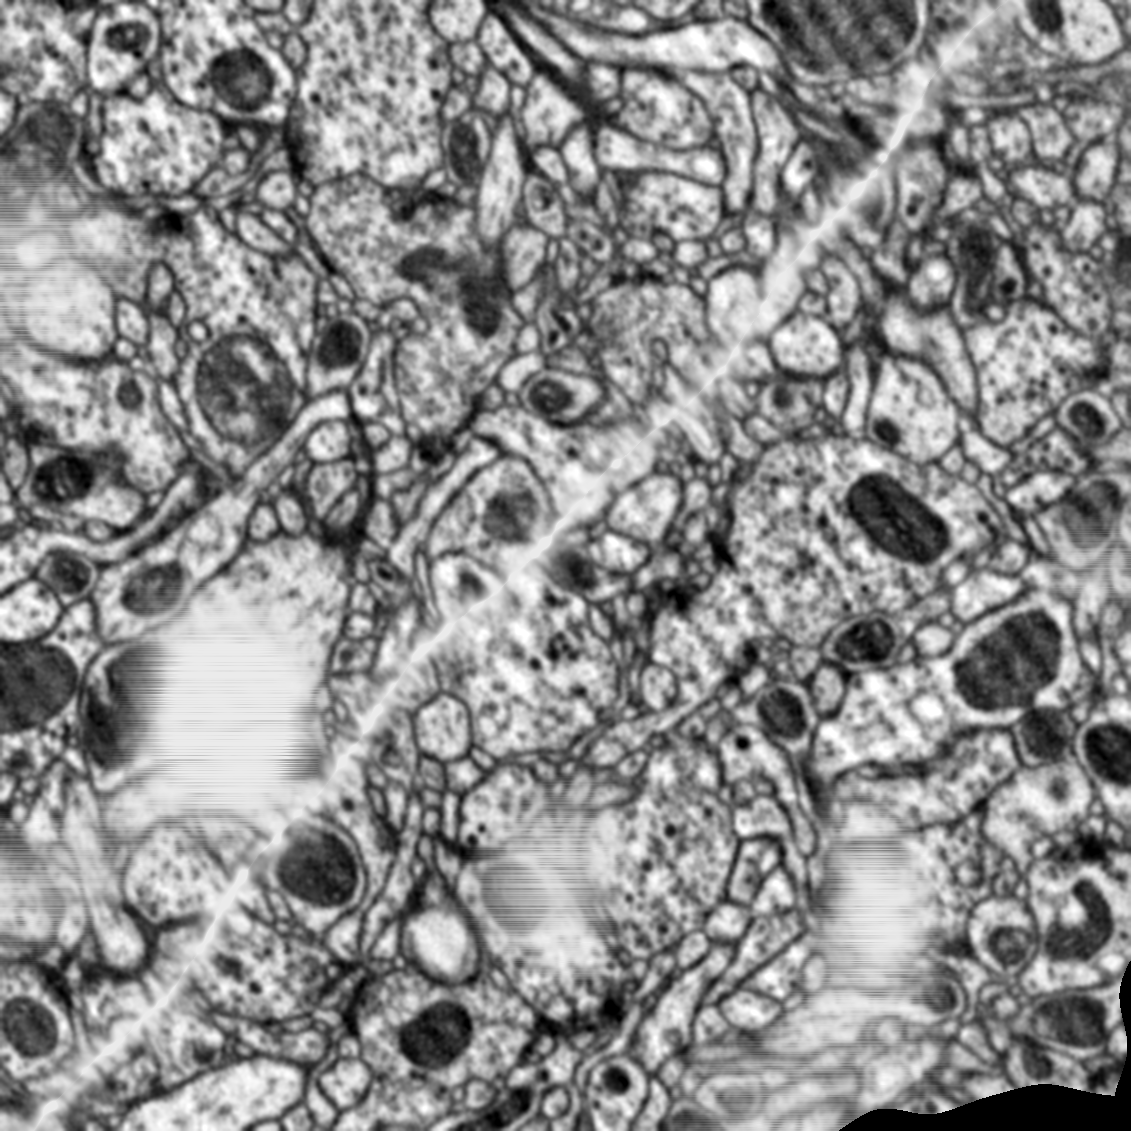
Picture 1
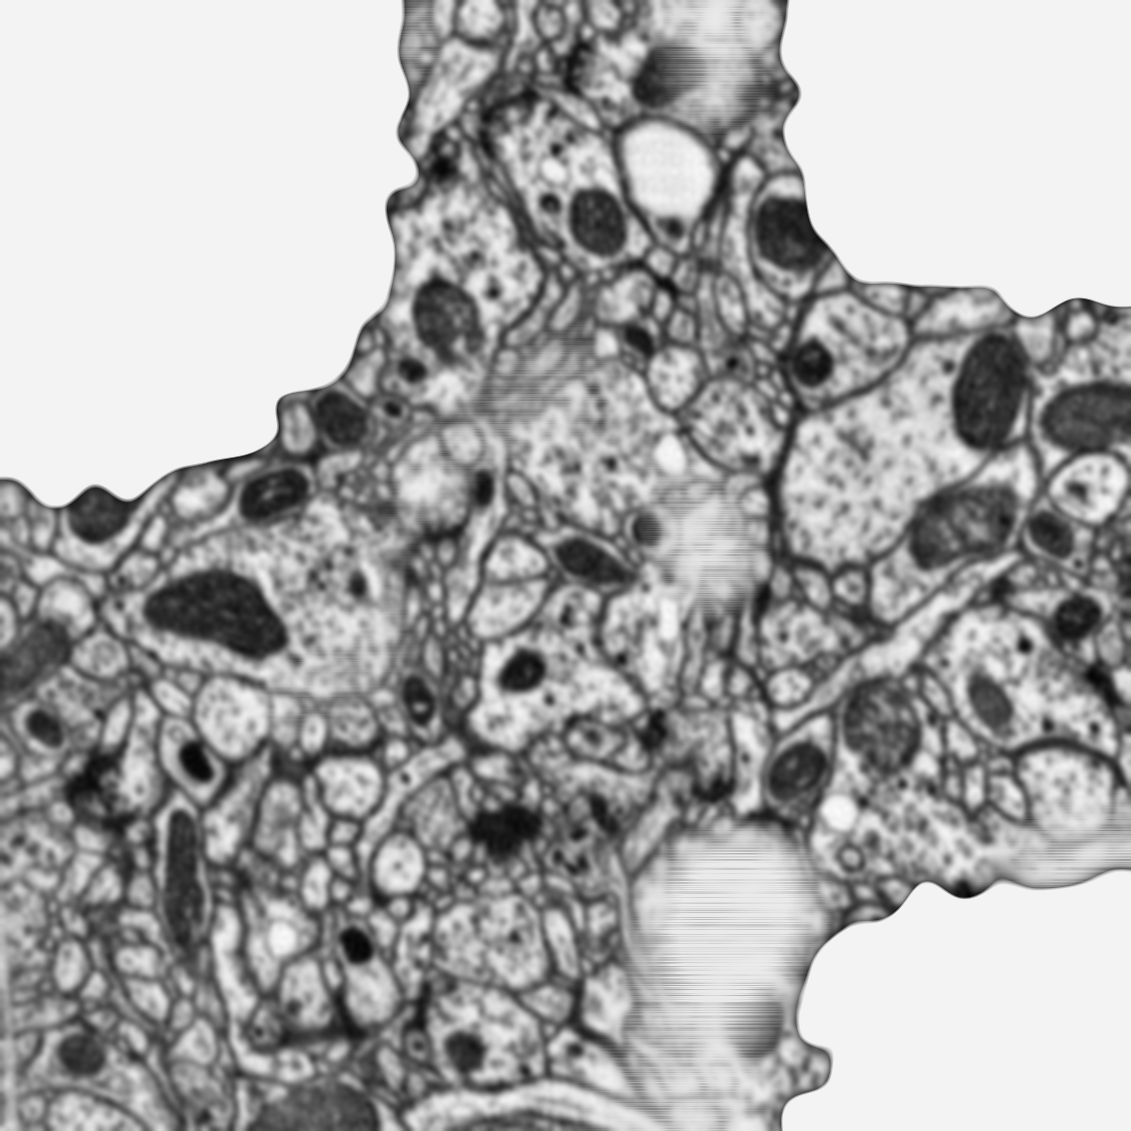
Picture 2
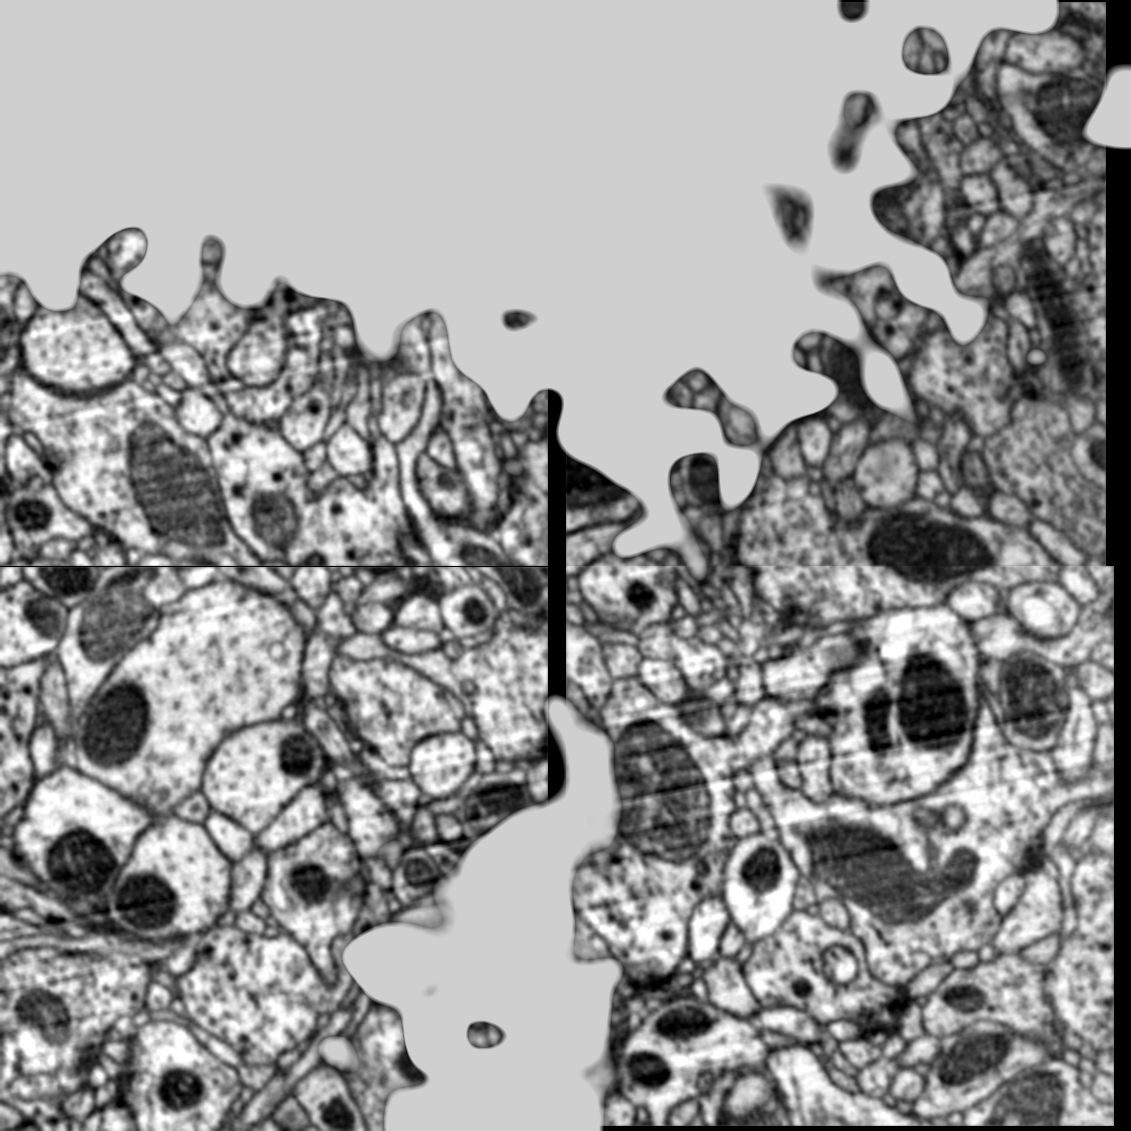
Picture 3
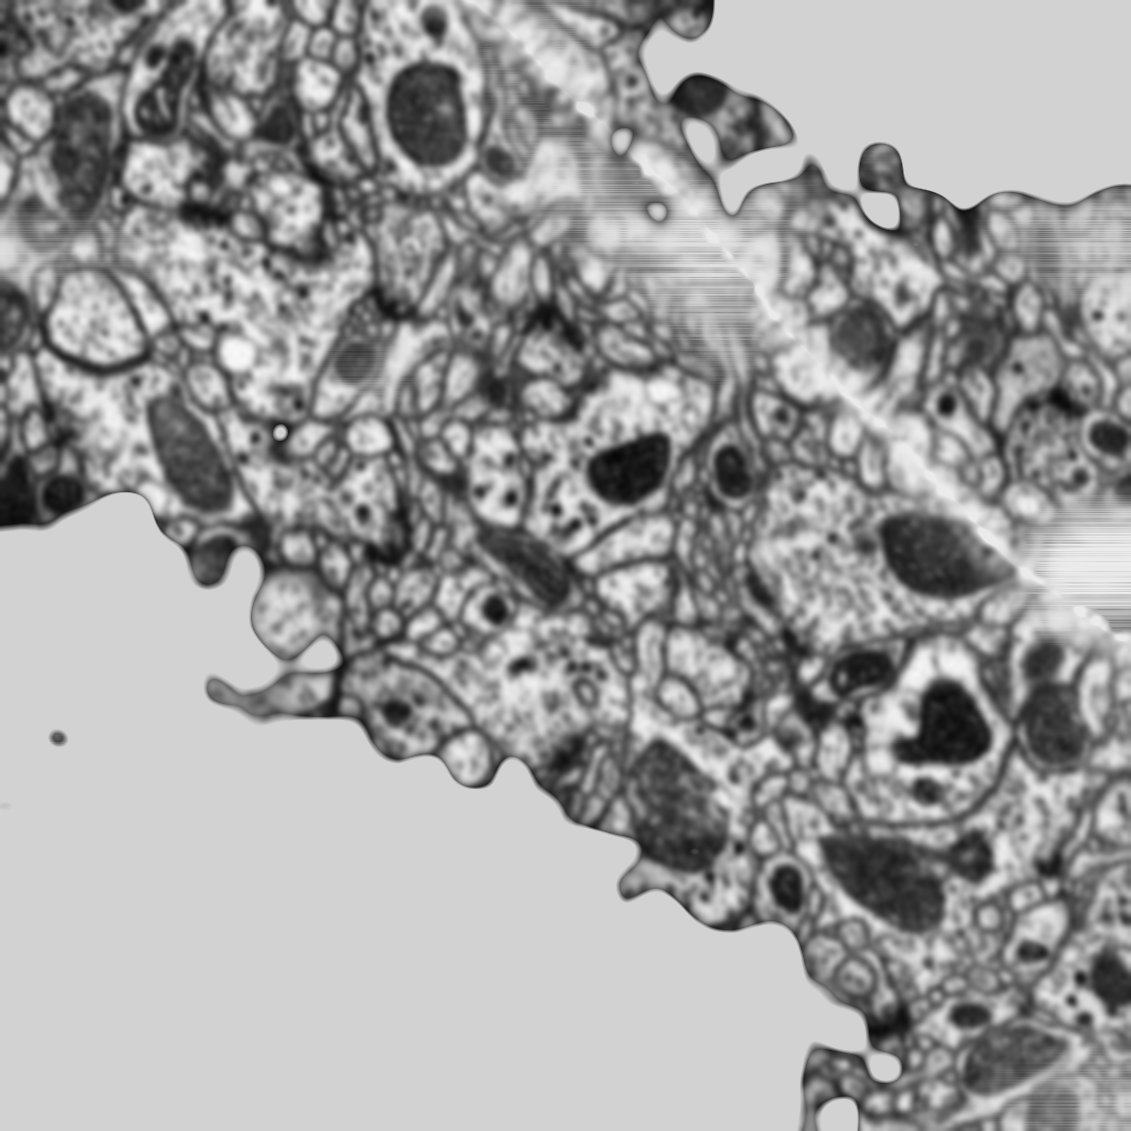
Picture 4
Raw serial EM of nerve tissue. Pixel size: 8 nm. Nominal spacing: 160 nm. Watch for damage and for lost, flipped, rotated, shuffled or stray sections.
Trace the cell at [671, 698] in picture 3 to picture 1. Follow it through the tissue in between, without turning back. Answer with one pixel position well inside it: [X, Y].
[659, 686]

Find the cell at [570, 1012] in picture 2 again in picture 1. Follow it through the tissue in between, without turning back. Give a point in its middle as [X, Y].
[615, 149]

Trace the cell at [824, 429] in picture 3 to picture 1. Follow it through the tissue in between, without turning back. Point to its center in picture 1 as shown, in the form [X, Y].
[837, 387]

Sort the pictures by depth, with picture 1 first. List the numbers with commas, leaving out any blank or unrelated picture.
1, 2, 4, 3

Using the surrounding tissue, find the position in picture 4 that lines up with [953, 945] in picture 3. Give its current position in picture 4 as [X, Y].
[979, 958]

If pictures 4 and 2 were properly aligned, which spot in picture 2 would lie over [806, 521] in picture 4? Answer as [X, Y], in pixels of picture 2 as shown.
[337, 633]

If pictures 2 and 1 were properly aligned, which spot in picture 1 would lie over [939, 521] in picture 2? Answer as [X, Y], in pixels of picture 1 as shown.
[181, 595]

